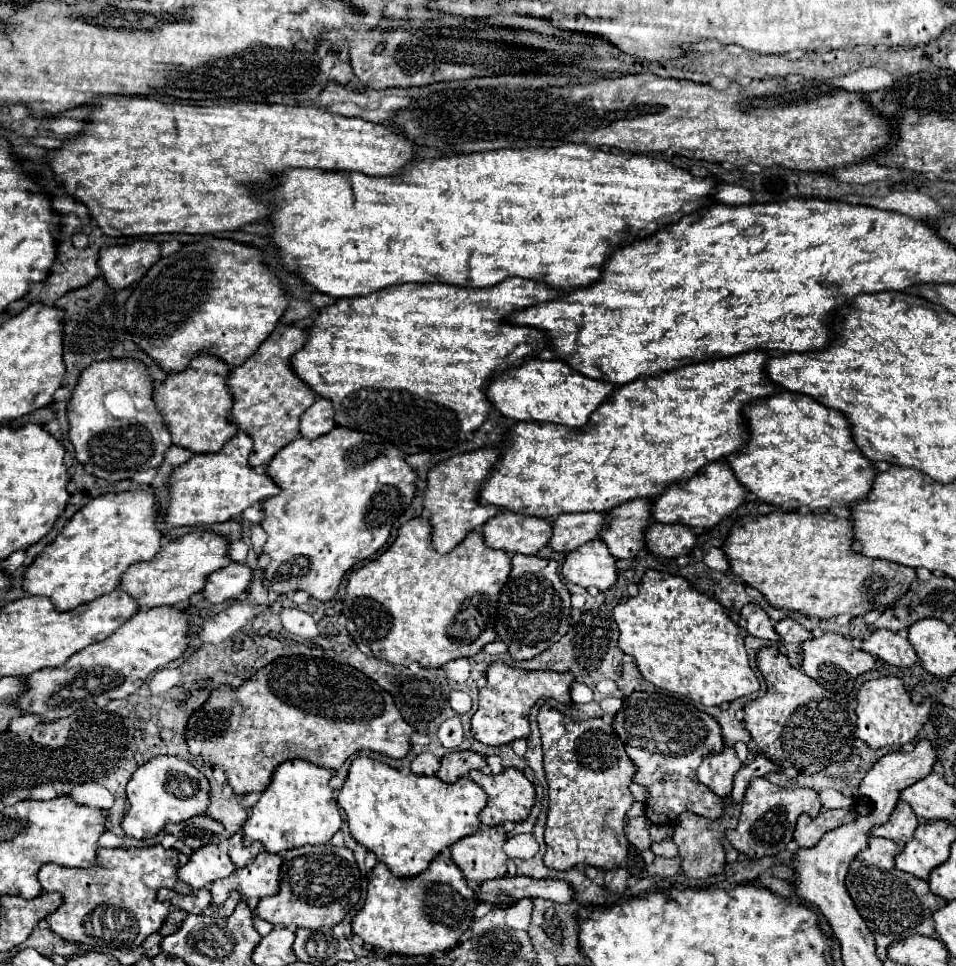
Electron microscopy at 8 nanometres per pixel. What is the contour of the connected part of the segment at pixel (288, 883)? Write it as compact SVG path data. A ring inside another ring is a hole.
M333 843L309 845L283 853L283 873L281 873L281 891L275 897L261 899L255 913L269 921L273 927L333 927L345 919L345 915L361 899L361 873L355 863L353 851L347 847L335 847Z

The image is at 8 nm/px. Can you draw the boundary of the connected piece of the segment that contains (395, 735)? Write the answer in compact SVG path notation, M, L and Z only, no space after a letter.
M281 657L255 673L255 677L245 681L239 689L217 689L201 711L189 719L185 739L193 755L201 755L207 763L225 769L235 793L247 795L255 791L263 793L275 769L287 759L307 759L331 771L339 771L357 751L375 751L403 759L411 749L409 737L413 731L415 729L411 729L395 707L393 697L351 665L313 657Z

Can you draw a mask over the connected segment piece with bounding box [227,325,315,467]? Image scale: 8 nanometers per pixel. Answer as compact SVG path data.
M277 325L275 331L267 337L267 341L263 341L259 345L259 349L243 365L231 369L227 375L227 387L233 395L233 407L231 407L231 413L227 415L227 419L239 431L247 433L253 439L253 451L249 455L251 467L267 465L277 451L281 451L287 443L291 443L293 439L299 437L299 417L315 401L313 391L291 371L291 365L289 365L289 357L293 357L299 351L299 347L305 343L305 339L307 339L307 333L303 329L297 329L293 325Z

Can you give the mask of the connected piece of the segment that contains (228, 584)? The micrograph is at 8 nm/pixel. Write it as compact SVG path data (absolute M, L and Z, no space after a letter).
M229 563L227 567L211 573L203 587L203 597L209 603L227 603L239 599L251 583L251 569L243 563Z

